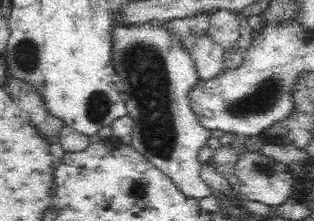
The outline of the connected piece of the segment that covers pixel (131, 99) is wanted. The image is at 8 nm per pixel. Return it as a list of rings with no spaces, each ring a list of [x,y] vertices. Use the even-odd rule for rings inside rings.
[[[115,19],[112,34],[113,65],[115,65],[122,80],[122,92],[128,115],[135,123],[131,145],[155,167],[160,168],[161,172],[172,178],[172,182],[179,188],[180,192],[197,200],[209,197],[214,191],[199,176],[201,164],[198,160],[198,154],[212,134],[198,122],[197,115],[189,104],[189,92],[195,88],[200,80],[190,51],[182,47],[179,39],[168,30],[166,23],[158,21],[127,26]]]

